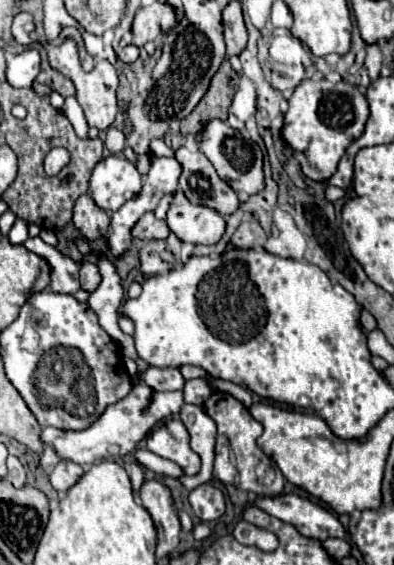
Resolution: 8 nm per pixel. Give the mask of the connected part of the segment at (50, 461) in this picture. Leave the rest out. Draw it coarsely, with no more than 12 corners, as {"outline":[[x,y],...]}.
{"outline":[[51,445],[39,455],[41,469],[51,469],[59,463]]}

